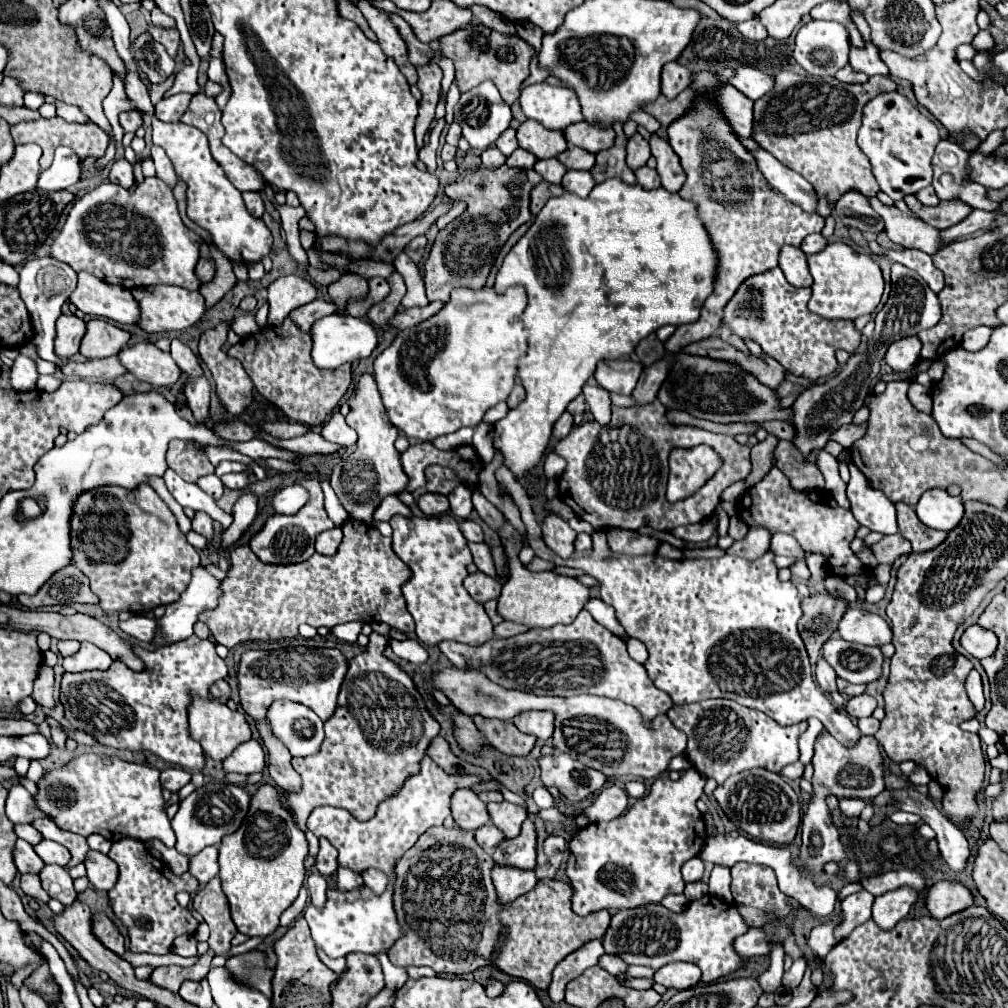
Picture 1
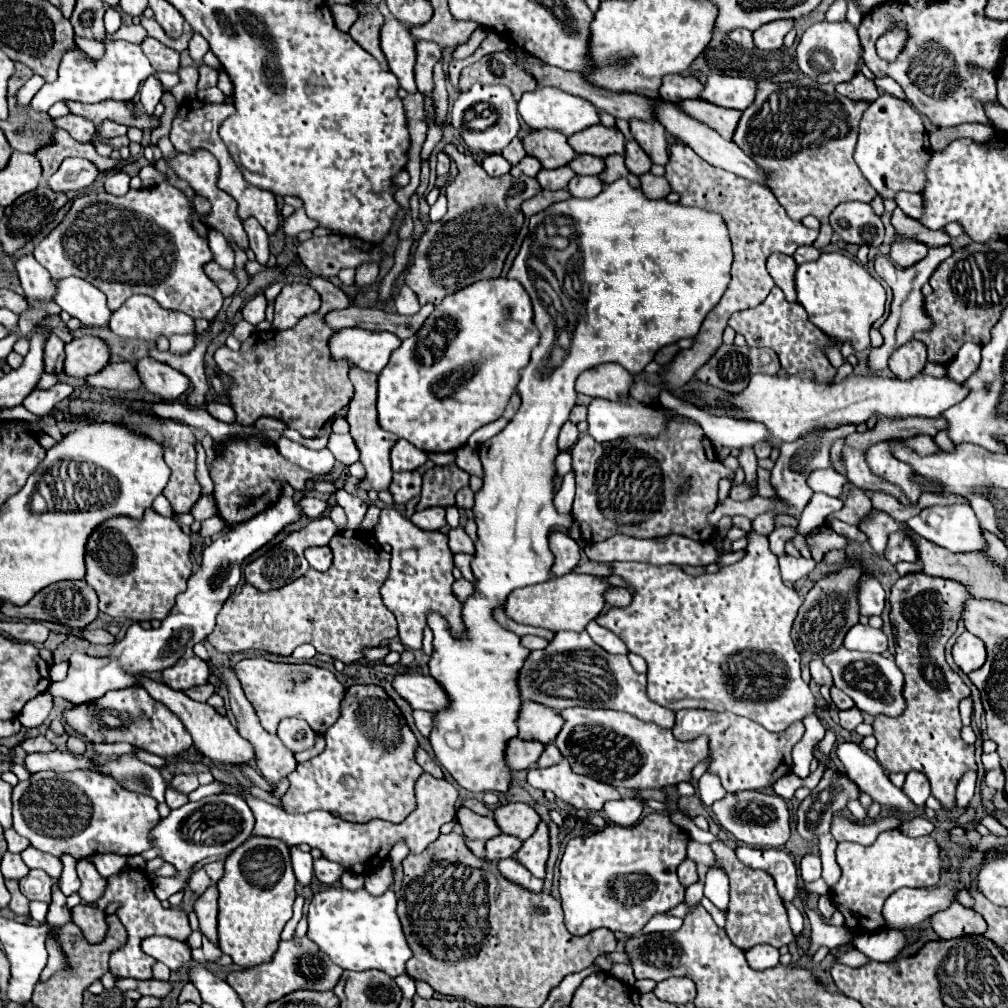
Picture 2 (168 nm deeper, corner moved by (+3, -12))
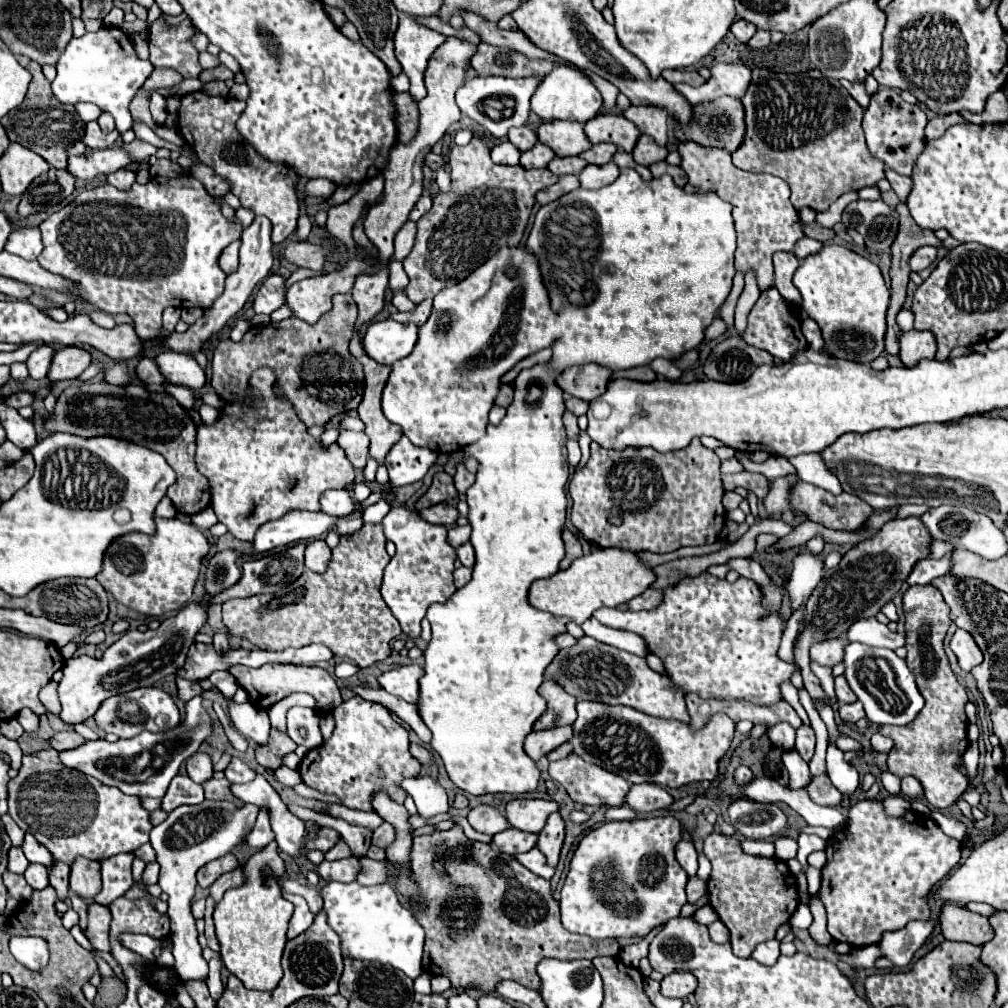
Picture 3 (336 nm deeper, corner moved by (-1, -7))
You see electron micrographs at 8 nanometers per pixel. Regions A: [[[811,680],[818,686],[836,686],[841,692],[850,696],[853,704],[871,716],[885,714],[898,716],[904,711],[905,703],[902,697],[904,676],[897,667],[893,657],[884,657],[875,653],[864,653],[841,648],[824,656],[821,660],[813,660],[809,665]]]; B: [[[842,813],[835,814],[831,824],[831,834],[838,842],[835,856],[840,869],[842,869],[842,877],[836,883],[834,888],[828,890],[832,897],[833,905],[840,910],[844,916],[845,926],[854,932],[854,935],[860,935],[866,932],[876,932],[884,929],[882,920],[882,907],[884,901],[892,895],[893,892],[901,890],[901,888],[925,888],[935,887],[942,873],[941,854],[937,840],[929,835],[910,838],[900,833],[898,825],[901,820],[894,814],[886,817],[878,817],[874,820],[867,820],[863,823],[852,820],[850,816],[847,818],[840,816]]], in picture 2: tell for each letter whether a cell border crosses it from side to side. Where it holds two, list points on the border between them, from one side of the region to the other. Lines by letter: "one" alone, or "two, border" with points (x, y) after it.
A: two, border (823, 659), (823, 664), (830, 673), (833, 684)
B: two, border (896, 829), (882, 831), (867, 845), (849, 840), (838, 842)

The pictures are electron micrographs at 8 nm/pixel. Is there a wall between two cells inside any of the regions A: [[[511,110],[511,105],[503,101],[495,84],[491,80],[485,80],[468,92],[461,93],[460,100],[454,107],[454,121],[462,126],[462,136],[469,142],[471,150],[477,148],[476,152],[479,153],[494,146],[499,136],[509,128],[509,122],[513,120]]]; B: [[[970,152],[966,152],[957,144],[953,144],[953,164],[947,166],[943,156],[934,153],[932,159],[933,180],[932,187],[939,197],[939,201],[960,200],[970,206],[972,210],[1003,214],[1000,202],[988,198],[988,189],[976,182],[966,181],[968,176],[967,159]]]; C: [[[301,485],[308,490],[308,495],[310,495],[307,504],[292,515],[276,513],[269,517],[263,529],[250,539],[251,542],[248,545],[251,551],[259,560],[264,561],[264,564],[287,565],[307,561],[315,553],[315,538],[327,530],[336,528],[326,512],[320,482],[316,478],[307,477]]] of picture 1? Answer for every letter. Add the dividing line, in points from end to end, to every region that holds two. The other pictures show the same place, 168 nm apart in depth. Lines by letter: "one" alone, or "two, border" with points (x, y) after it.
A: one
B: one
C: one

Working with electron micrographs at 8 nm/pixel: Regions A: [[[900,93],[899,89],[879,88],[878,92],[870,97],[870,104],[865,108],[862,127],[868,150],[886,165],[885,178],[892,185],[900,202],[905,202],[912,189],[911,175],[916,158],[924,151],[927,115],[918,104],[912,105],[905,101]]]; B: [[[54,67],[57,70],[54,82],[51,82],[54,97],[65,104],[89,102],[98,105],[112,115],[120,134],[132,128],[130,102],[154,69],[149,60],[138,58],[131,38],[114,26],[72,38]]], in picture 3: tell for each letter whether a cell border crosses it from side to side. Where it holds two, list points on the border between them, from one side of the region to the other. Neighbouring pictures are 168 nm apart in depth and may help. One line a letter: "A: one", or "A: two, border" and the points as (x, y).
A: two, border (886, 168), (890, 167), (900, 174), (910, 176)
B: one

